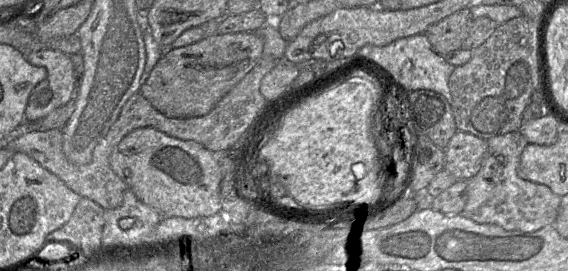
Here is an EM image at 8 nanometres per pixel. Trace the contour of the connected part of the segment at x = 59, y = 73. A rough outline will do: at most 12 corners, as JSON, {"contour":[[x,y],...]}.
{"contour":[[23,53],[47,70],[34,87],[25,121],[38,122],[73,97],[79,80],[68,54]]}

